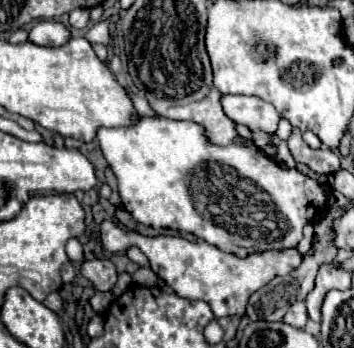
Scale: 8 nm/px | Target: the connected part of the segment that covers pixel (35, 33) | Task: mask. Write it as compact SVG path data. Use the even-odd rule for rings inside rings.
M42 20L34 24L28 34L28 40L38 46L62 46L70 40L70 30L60 22Z

